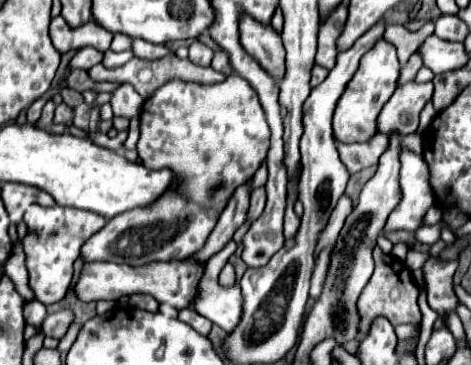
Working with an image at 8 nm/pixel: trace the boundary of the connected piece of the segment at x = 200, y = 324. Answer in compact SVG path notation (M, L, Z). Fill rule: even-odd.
M181 309L179 311L179 319L183 321L183 323L187 323L187 325L191 325L199 335L209 335L209 331L211 331L211 327L213 327L213 323L209 321L209 319L205 319L205 317L201 317L199 313L195 313L195 311L191 311L191 309Z

